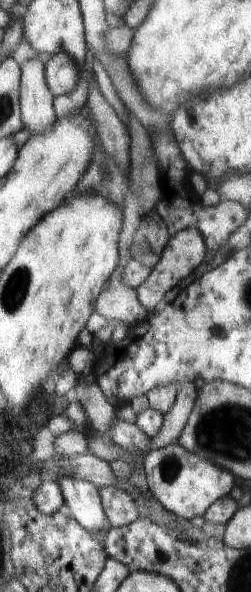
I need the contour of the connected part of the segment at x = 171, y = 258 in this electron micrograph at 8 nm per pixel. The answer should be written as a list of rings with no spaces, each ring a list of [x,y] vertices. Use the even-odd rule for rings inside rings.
[[[196,227],[181,230],[179,234],[171,235],[171,240],[164,249],[159,263],[151,269],[151,276],[147,282],[135,290],[139,303],[147,310],[148,314],[156,309],[160,303],[162,304],[162,299],[166,297],[166,293],[172,287],[176,287],[184,277],[188,277],[202,263],[202,259],[206,255],[206,245],[203,233],[198,231]]]

